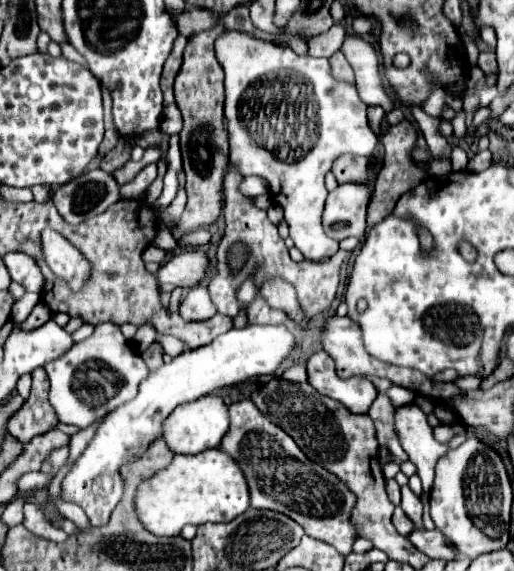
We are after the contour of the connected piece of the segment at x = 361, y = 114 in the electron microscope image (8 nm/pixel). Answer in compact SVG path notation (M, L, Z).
M226 31L216 41L216 57L226 71L226 105L224 115L228 121L230 135L230 163L238 169L240 175L258 175L268 181L270 195L274 201L280 195L286 197L286 223L290 227L290 239L304 259L328 259L338 251L338 243L326 237L320 217L326 201L324 177L332 169L332 161L344 153L372 157L378 135L372 133L366 117L366 103L358 97L358 91L350 83L336 81L330 75L328 59L300 57L290 49L276 47L268 41L254 39L248 33Z

